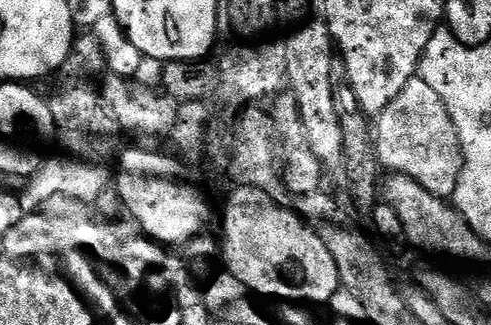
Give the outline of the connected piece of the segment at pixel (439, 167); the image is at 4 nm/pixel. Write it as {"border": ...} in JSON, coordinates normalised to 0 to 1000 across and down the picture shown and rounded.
{"border":[[[853,231],[837,237],[827,268],[782,332],[778,369],[782,458],[798,471],[792,523],[825,532],[886,606],[919,609],[929,588],[929,554],[937,548],[937,431],[892,280]]]}

